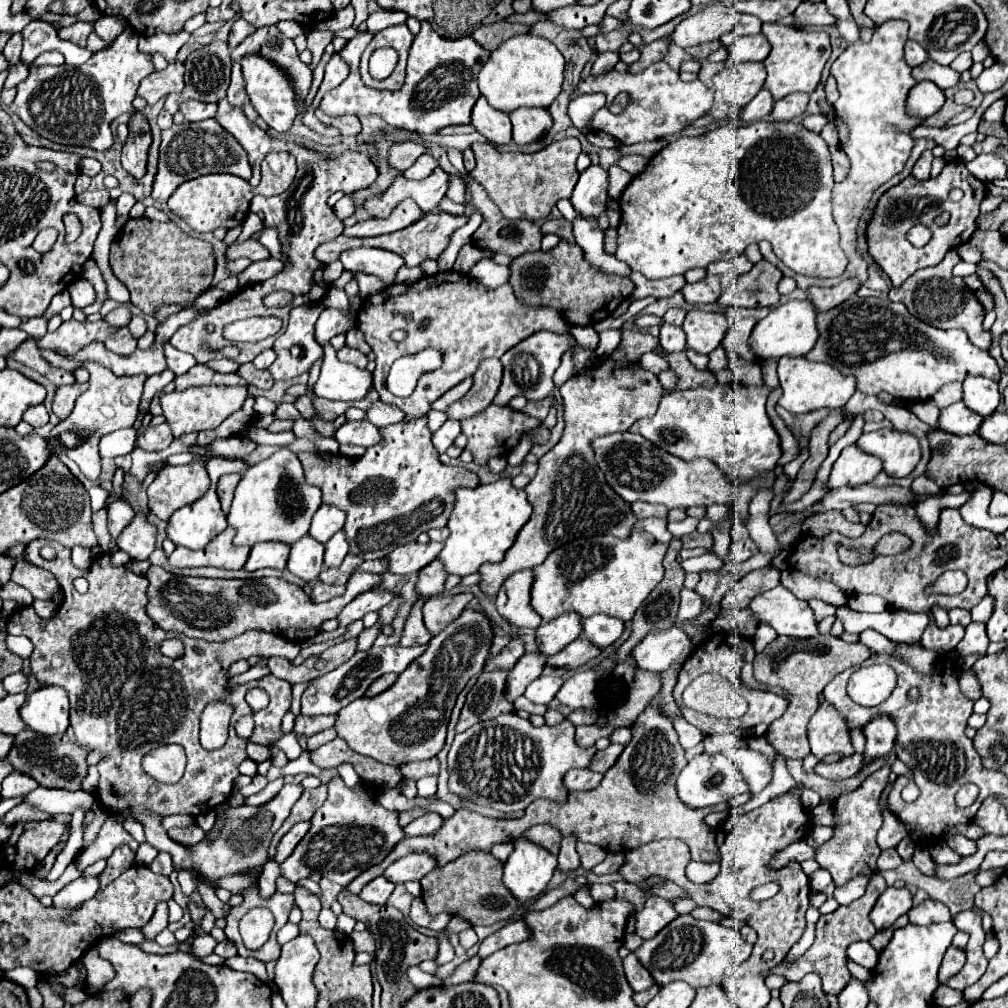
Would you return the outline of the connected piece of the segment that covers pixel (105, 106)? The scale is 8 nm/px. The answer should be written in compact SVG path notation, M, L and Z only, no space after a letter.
M125 29L125 33L121 33L109 49L95 53L79 67L33 67L29 77L17 85L17 97L9 109L19 115L35 133L49 141L109 151L113 145L111 121L121 113L135 113L131 105L135 91L141 79L155 71L151 55L137 49L137 37L137 31Z

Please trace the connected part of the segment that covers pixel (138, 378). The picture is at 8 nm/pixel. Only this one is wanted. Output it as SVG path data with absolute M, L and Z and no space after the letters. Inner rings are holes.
M87 361L83 366L91 373L89 379L89 389L75 401L75 407L71 411L71 415L61 421L53 431L51 431L51 439L49 439L49 449L53 453L57 453L57 443L59 443L59 435L65 431L77 431L83 433L83 441L79 447L75 449L65 449L65 453L79 465L79 469L83 471L83 475L91 481L95 481L101 473L101 457L99 457L99 439L111 431L117 429L125 429L125 427L133 427L135 419L137 419L137 407L139 407L139 399L143 393L143 383L147 379L147 375L135 375L135 377L117 377L113 375L107 367Z

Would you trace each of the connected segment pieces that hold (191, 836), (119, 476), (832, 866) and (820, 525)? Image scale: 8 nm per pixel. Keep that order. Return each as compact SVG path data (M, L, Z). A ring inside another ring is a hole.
M191 825L187 829L171 828L167 832L171 839L181 843L181 845L185 845L185 847L193 847L199 841L203 841L203 837L205 837L205 833L197 825Z
M118 467L112 480L112 488L114 490L114 494L107 497L107 501L105 501L105 509L107 509L107 507L109 507L111 503L120 499L122 495L123 480L124 480L124 472L120 467Z
M891 753L891 757L885 763L885 767L879 769L877 773L873 773L863 783L861 789L837 799L833 809L835 809L835 817L837 817L839 825L835 827L835 835L833 835L831 841L827 841L825 845L818 845L814 842L811 831L803 838L815 849L815 861L823 869L827 869L831 873L833 883L845 883L847 879L851 879L855 875L867 875L873 869L873 865L875 865L875 861L877 861L877 857L881 853L881 849L879 849L875 839L865 839L861 835L877 835L877 831L879 831L879 827L883 823L883 815L881 815L881 809L879 809L879 795L881 795L883 787L887 785L887 775L891 773L889 771L891 761L895 761L895 753Z
M829 511L821 513L817 517L809 517L803 521L803 533L811 533L815 537L825 537L829 533L841 533L845 537L859 537L865 531L865 525L849 523L841 511Z

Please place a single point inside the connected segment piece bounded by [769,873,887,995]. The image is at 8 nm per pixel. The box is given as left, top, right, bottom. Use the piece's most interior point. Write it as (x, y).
(827, 957)

